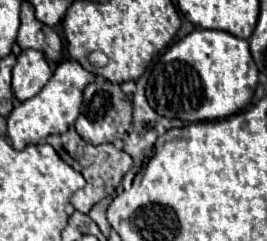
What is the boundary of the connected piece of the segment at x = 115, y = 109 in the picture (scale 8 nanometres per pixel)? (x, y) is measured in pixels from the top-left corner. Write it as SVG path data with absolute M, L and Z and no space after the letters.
M101 80L101 82L91 82L85 92L83 92L83 104L81 104L81 114L75 122L77 134L89 142L89 144L107 144L125 138L125 134L131 130L131 100L121 92L119 84Z

